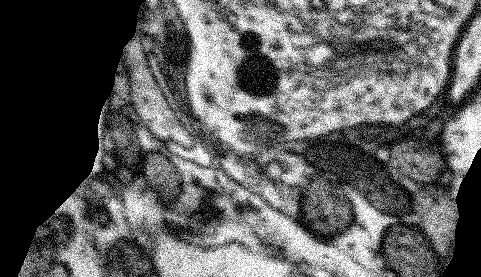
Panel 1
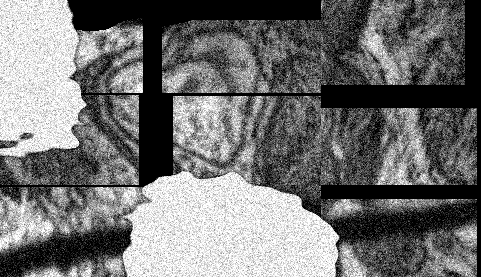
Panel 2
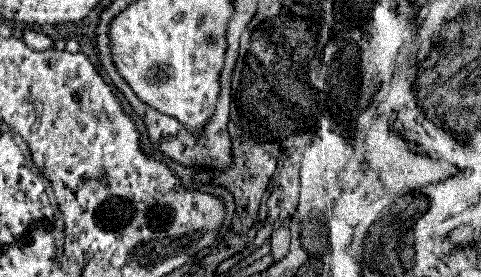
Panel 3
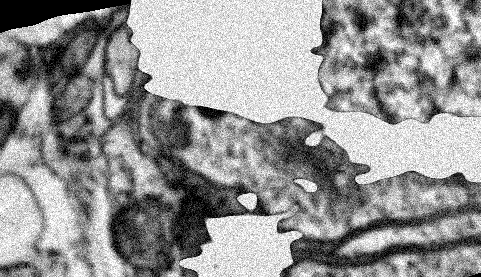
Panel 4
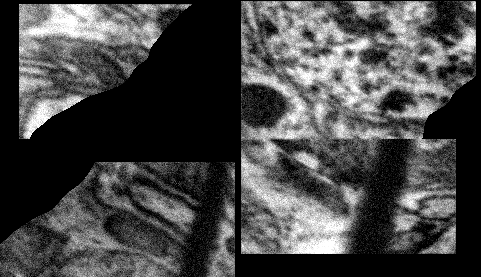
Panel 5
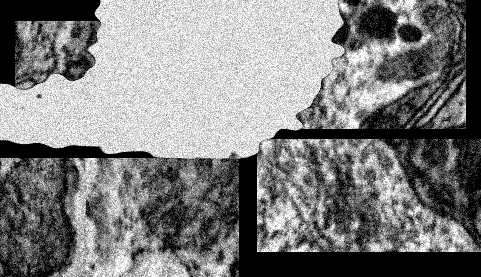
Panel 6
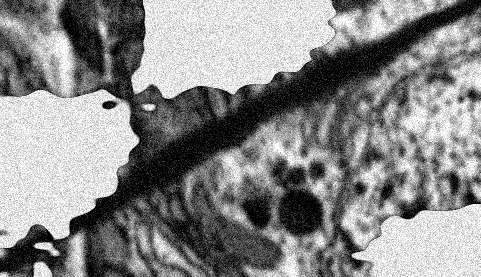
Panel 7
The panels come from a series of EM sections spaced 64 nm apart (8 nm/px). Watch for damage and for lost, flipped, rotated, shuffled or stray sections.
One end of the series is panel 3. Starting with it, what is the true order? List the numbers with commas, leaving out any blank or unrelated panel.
3, 2, 7, 5, 6, 4, 1

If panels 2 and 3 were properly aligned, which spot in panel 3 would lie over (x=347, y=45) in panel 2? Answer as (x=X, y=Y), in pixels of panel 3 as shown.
(x=352, y=24)

